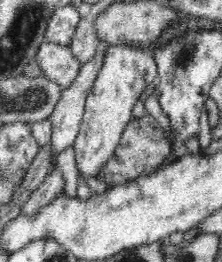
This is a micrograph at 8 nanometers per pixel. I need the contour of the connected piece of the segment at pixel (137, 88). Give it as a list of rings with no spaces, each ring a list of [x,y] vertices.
[[[127,44],[110,45],[105,54],[105,62],[97,72],[97,78],[84,104],[84,113],[72,144],[75,152],[80,183],[83,178],[97,177],[102,173],[107,160],[119,146],[125,125],[131,120],[133,106],[149,84],[157,81],[157,63],[151,48],[139,48]]]

